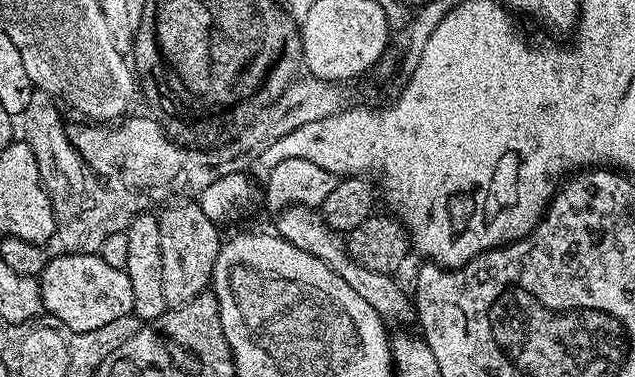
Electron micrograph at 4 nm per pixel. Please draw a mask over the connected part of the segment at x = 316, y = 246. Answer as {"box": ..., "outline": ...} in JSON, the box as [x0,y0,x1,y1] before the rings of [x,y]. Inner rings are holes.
{"box":[274,207,415,325],"outline":[[[287,207],[278,212],[274,218],[274,234],[285,241],[289,241],[289,245],[297,245],[297,249],[323,261],[329,269],[333,269],[333,273],[337,273],[337,277],[341,277],[341,281],[345,281],[345,285],[350,285],[363,300],[369,301],[369,305],[373,305],[373,309],[384,321],[391,321],[395,315],[399,325],[407,325],[403,323],[412,322],[415,319],[412,296],[408,292],[406,295],[394,283],[396,280],[392,276],[385,273],[373,273],[373,269],[365,269],[365,265],[353,261],[353,257],[347,252],[344,236],[329,225],[325,225],[325,221],[318,210],[310,207]]]}

